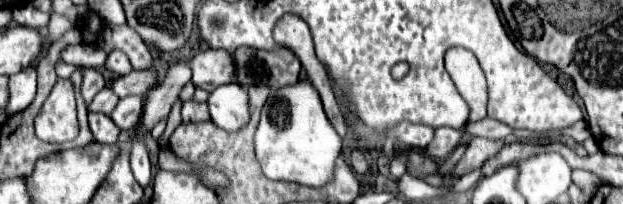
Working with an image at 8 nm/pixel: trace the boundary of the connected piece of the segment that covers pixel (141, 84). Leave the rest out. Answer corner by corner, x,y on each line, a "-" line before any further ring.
143,70
143,72
131,72
127,76
119,76
111,88
117,96
145,96
153,86
157,84
157,72

